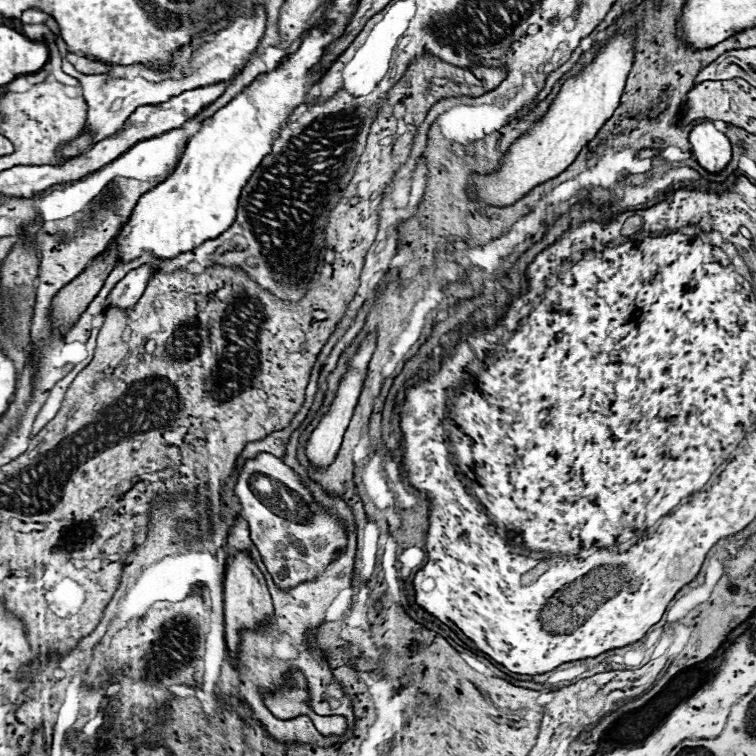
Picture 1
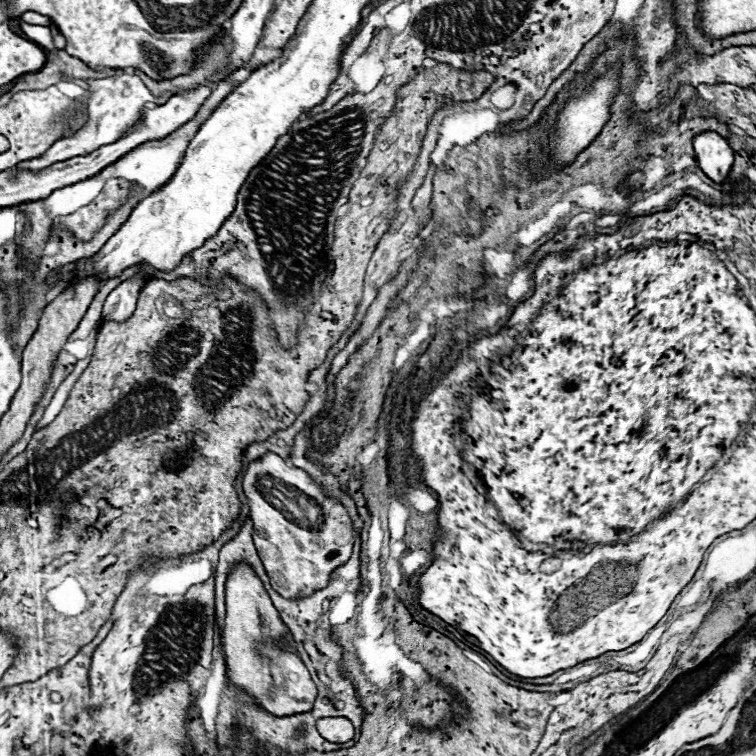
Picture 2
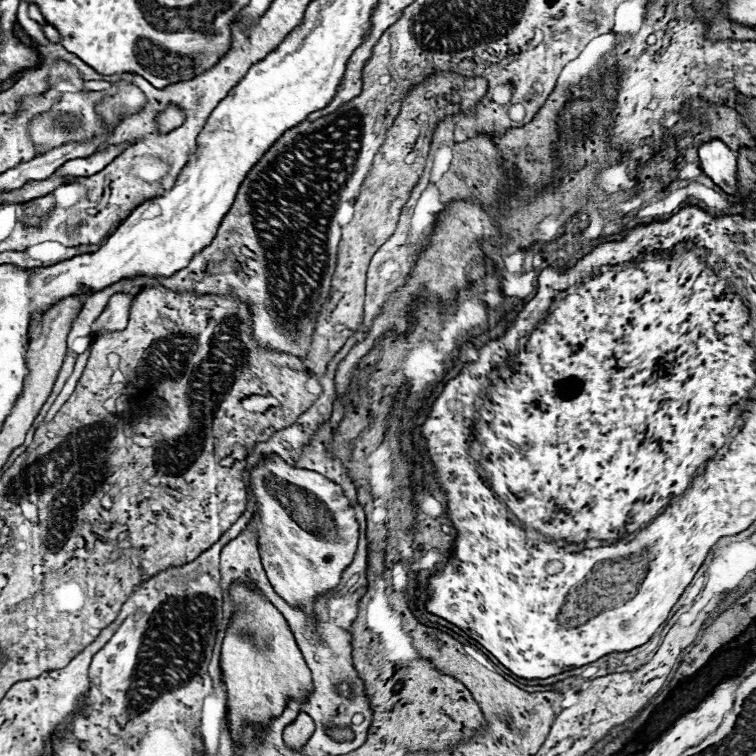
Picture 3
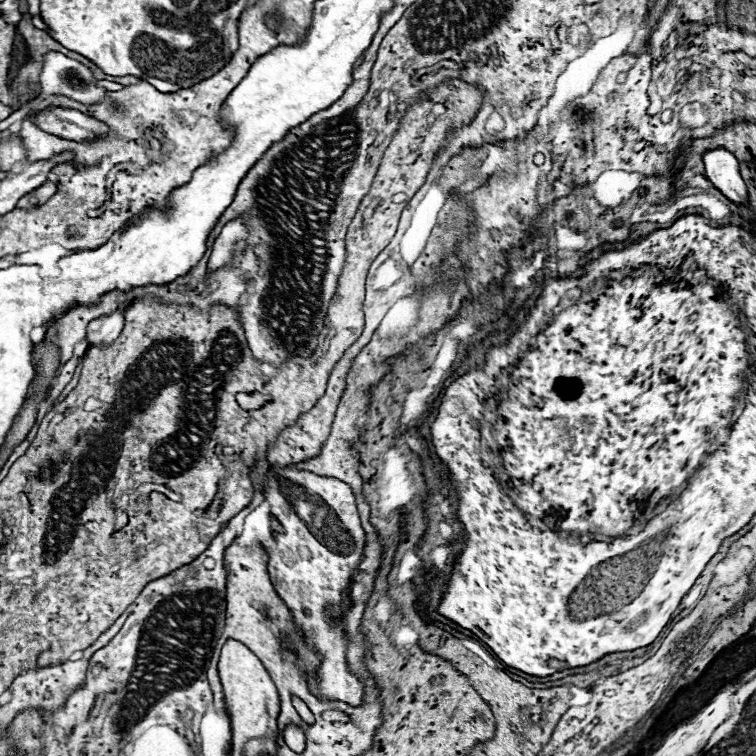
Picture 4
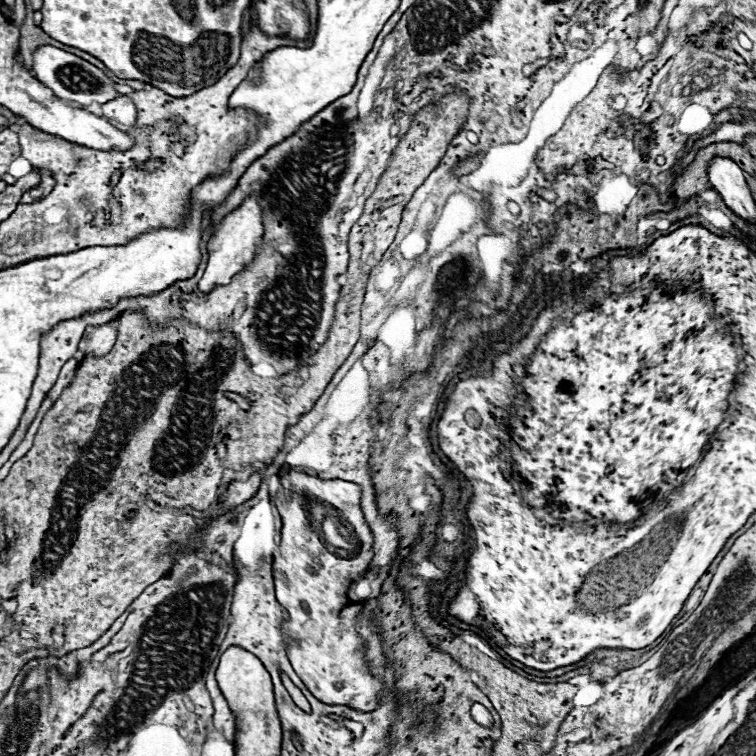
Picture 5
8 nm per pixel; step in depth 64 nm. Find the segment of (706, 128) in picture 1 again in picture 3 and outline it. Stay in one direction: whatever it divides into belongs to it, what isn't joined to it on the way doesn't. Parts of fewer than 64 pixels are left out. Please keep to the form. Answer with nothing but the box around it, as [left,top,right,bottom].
[698,140,736,194]

